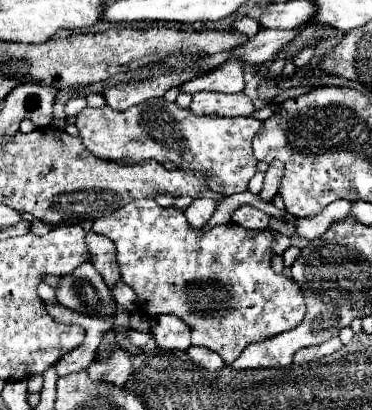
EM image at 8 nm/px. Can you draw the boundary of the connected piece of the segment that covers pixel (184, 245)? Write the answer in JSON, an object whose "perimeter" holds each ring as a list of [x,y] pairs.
{"perimeter":[[[137,199],[119,211],[99,217],[93,223],[93,233],[115,243],[123,283],[135,291],[141,313],[149,317],[161,313],[177,315],[191,329],[191,345],[215,351],[227,365],[231,365],[247,345],[295,329],[305,317],[301,287],[291,277],[277,275],[271,269],[275,241],[275,231],[271,229],[253,231],[235,223],[225,223],[199,235],[199,231],[187,225],[179,209],[159,207],[153,199]]]}

